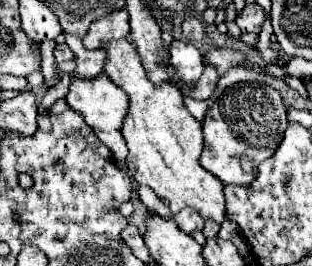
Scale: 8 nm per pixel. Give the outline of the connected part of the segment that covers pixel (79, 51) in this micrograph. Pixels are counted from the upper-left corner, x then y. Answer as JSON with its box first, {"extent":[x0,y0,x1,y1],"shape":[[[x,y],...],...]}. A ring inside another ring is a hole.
{"extent":[64,33,103,77],"shape":[[[64,33],[64,35],[66,44],[77,58],[77,69],[75,69],[77,75],[93,77],[97,73],[103,73],[103,51],[99,51],[99,49],[87,50],[75,36],[68,33]]]}

